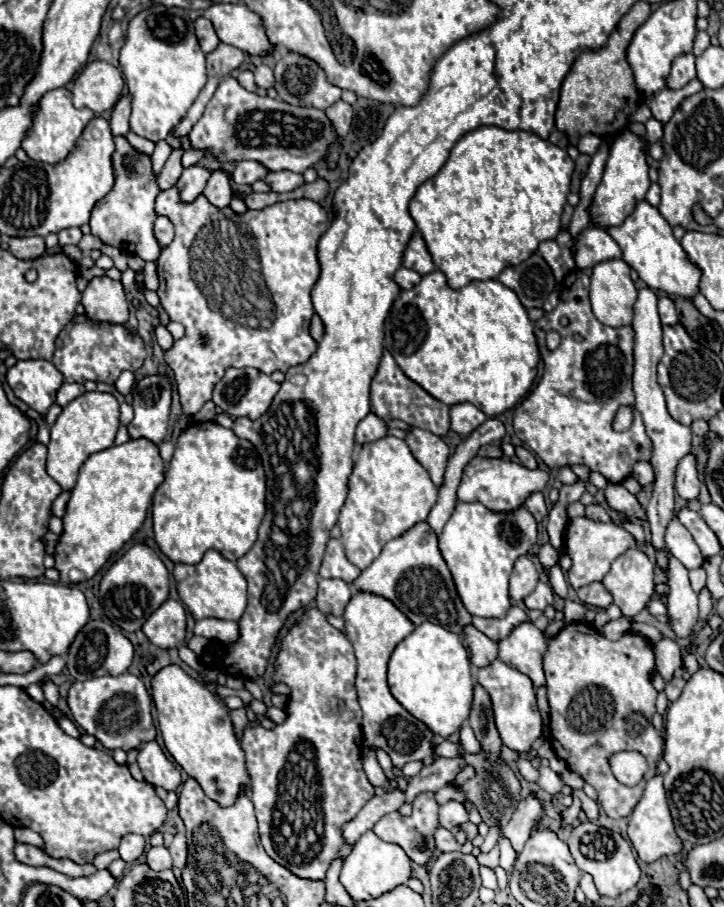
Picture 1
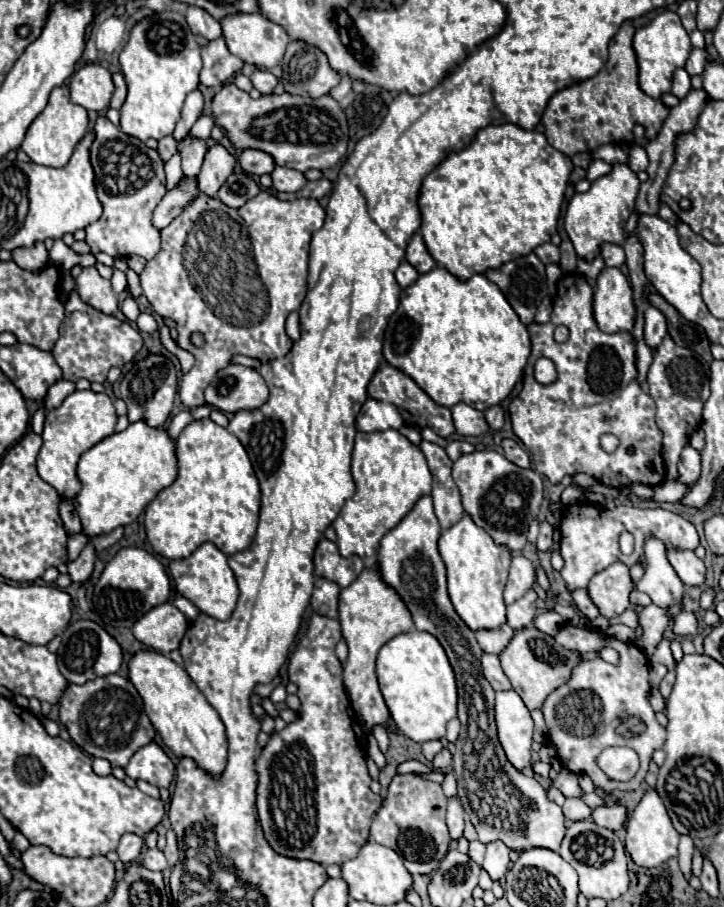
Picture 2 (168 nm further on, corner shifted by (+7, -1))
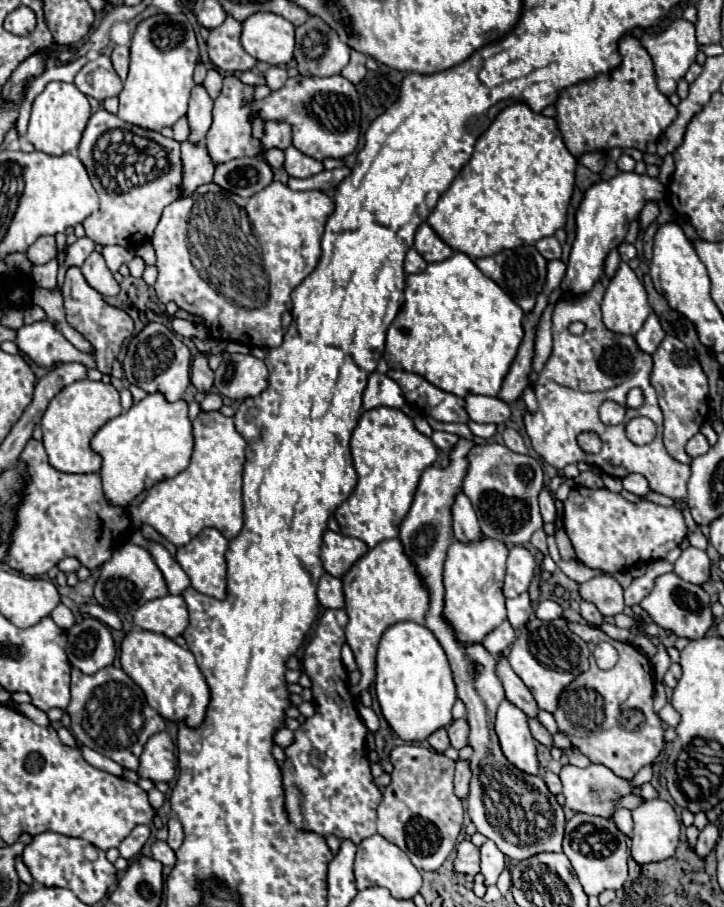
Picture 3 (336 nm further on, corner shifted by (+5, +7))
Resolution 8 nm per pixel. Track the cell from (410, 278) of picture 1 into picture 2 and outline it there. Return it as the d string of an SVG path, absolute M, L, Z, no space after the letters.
M403 260L401 266L395 270L395 278L397 278L401 288L407 288L407 286L411 286L419 278L419 274L417 274L417 270L409 262Z

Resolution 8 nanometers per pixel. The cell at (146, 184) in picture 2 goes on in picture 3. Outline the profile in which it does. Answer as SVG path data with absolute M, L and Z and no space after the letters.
M99 110L89 118L77 156L87 168L101 200L101 208L83 222L87 236L95 244L137 248L143 240L151 238L163 208L181 198L183 166L179 142L159 132L131 126L115 114Z

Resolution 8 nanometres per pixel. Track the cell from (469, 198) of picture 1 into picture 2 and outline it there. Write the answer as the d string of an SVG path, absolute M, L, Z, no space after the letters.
M513 124L487 126L479 130L469 146L449 152L447 158L423 180L417 206L421 212L421 236L429 254L459 280L469 280L475 274L497 270L505 262L531 254L539 244L549 242L557 230L571 170L571 158L555 150L539 132L521 130Z

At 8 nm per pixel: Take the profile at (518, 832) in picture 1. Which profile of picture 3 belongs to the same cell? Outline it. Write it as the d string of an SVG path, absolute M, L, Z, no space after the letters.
M487 840L481 846L481 874L485 876L485 886L497 882L503 866L505 866L505 854L491 840Z

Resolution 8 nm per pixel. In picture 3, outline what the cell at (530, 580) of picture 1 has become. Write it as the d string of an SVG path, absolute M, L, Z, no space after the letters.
M513 546L507 556L507 576L503 586L505 598L515 598L523 594L535 576L535 568L537 564L533 554L523 546Z

